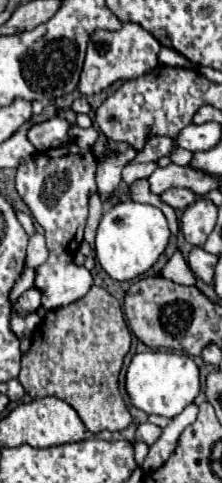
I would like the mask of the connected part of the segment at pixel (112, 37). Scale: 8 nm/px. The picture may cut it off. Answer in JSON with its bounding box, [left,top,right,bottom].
[80,23,160,95]

